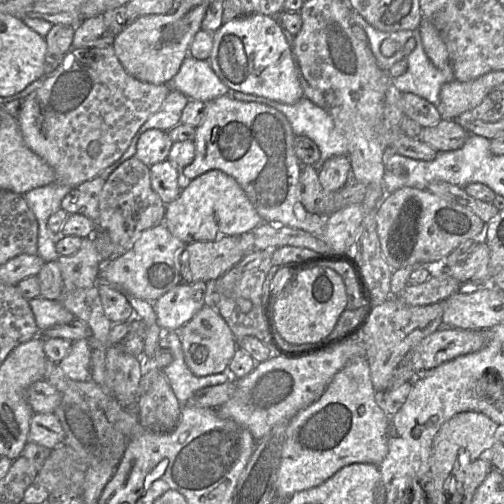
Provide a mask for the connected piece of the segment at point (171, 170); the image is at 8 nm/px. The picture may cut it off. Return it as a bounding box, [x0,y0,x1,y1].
[150,159,181,204]

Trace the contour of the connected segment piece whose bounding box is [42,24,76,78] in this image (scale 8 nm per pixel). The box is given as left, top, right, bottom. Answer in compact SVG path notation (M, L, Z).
M54 24L47 33L45 40L47 51L45 55L44 76L50 75L62 63L66 53L72 49L76 26Z

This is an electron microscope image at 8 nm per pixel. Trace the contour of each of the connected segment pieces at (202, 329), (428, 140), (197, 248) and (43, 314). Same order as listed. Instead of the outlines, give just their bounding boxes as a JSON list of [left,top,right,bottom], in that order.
[[179,305,237,376],[419,119,470,152],[181,236,244,281],[29,297,75,333]]

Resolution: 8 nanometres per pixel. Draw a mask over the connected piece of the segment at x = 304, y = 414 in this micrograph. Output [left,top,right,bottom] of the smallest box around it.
[277,357,389,499]

